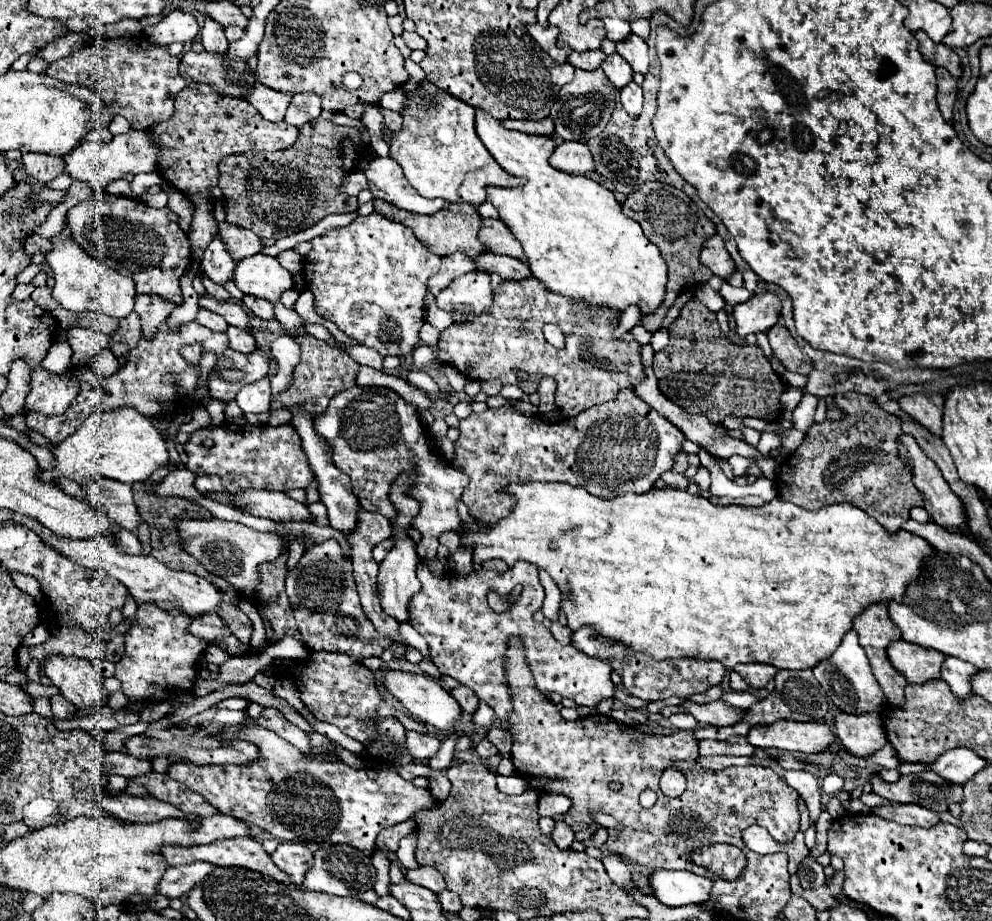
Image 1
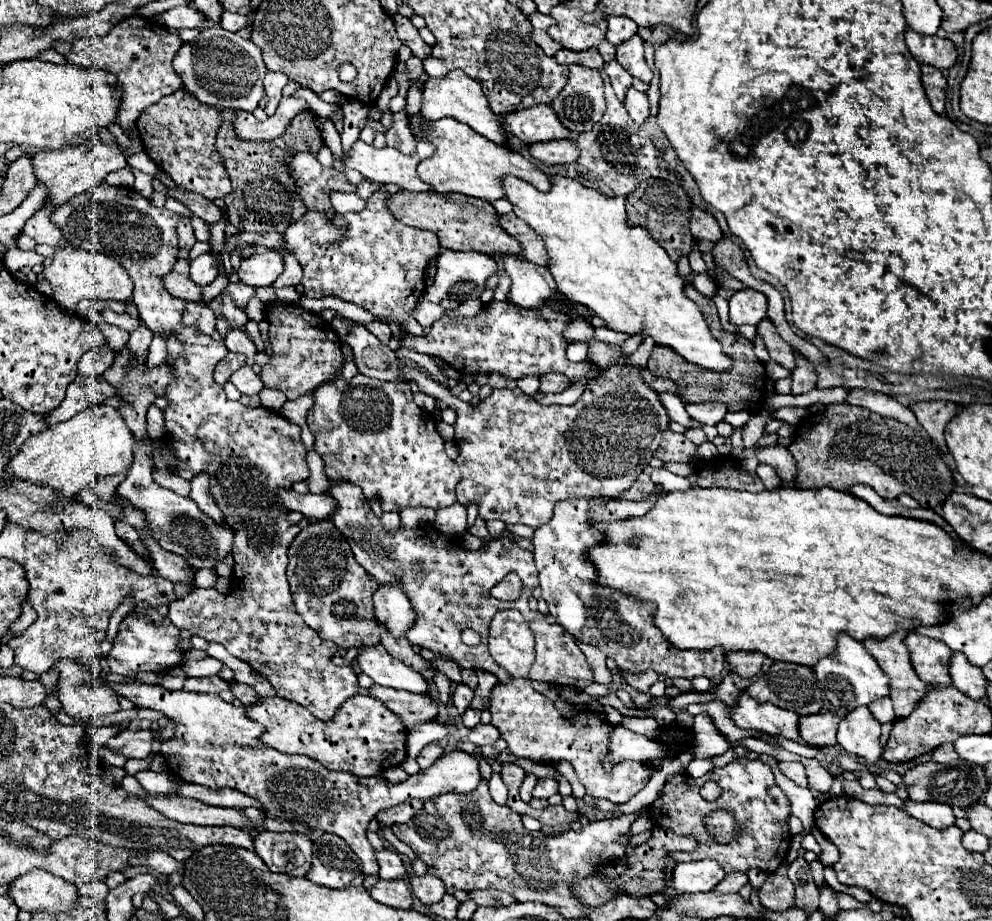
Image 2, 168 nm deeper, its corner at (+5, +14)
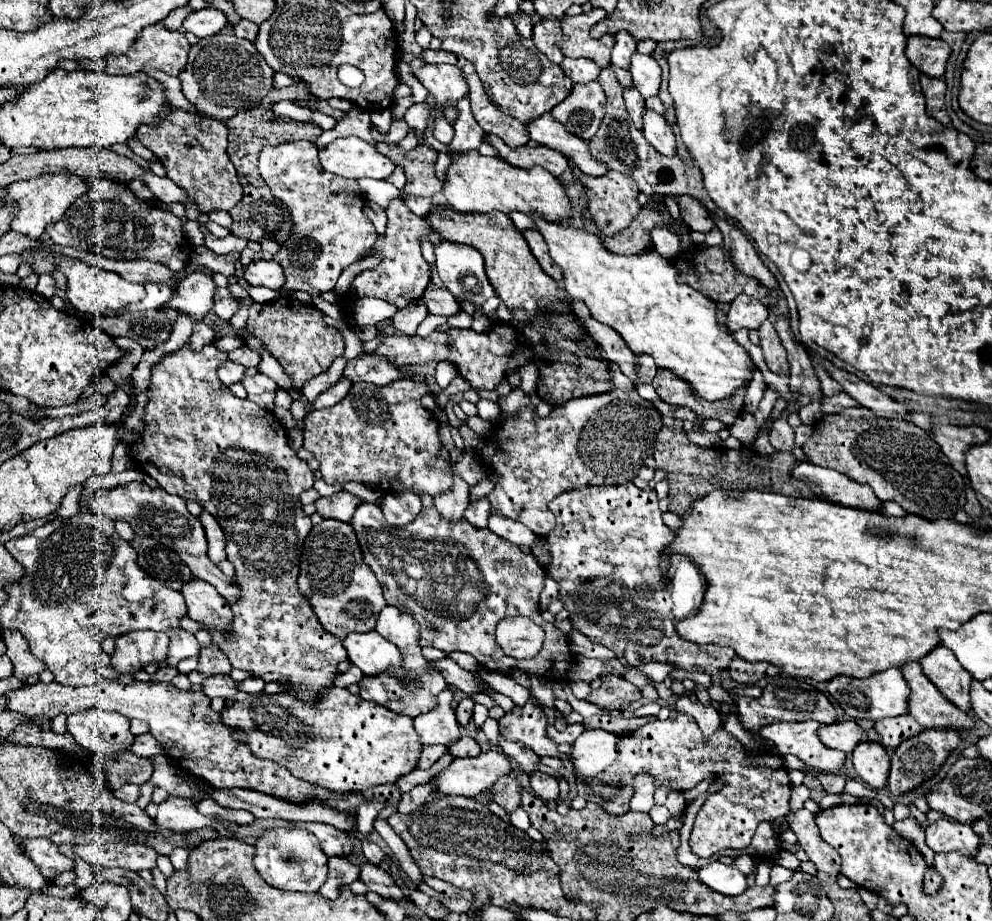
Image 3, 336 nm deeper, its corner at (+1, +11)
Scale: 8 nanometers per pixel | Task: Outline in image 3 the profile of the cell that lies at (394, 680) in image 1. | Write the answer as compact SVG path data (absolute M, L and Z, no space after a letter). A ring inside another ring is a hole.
M377 631L369 633L349 633L343 639L343 647L353 665L357 665L365 675L377 675L387 669L401 667L399 649L377 635Z

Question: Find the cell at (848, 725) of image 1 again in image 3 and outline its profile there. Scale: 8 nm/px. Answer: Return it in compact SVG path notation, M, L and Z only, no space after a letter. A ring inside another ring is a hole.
M859 743L853 751L853 767L857 775L873 789L883 789L889 777L891 755L877 743Z

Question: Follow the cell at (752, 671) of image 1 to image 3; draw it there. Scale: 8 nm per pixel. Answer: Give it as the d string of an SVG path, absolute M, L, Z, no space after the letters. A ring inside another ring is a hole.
M735 657L727 667L731 679L741 685L757 683L765 675L765 669L767 669L767 663L749 663L741 657Z

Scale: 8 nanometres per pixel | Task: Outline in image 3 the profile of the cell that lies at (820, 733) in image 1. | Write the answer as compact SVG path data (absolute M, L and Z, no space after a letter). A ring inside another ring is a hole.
M839 721L833 725L823 725L819 729L819 737L821 741L831 747L831 749L839 749L845 753L853 753L853 749L857 747L857 743L881 743L881 737L875 729L861 729L855 721Z

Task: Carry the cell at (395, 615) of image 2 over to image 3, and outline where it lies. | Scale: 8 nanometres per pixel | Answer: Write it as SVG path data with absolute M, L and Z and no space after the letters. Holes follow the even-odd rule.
M387 605L377 617L375 631L379 635L383 635L385 639L389 639L393 645L397 645L397 649L401 651L401 657L403 657L401 671L397 671L397 675L369 675L369 677L365 675L359 681L359 689L361 689L359 697L365 701L375 701L389 711L395 711L399 715L407 715L411 719L435 709L437 695L447 687L447 683L445 683L445 679L441 679L441 675L437 675L437 671L429 671L429 663L421 655L417 621L413 621L411 615L403 613L401 609Z

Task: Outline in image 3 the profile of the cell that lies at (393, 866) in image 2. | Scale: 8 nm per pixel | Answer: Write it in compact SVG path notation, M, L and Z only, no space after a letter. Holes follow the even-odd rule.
M361 839L361 849L363 849L363 855L365 855L365 859L369 863L379 865L383 861L383 851L381 851L381 847L377 843L371 843L367 839Z

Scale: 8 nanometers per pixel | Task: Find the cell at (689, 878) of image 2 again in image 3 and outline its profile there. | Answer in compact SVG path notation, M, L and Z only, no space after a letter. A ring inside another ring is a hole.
M713 861L705 867L701 867L699 879L707 887L711 887L713 891L723 893L723 895L741 895L747 889L745 875L737 867L723 865L721 861Z

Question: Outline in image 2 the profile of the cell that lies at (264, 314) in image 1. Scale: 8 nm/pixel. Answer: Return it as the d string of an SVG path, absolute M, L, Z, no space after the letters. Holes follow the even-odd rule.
M239 282L239 284L229 284L229 286L225 288L225 292L235 300L235 304L237 304L239 308L245 308L247 302L249 302L249 298L255 296L255 288L253 288L253 286L247 286L247 284L243 284L243 282Z

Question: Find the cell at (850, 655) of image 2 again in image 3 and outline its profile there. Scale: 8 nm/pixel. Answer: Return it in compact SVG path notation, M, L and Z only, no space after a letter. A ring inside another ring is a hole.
M897 667L889 671L875 673L867 679L853 679L853 677L835 677L827 683L827 689L831 697L841 705L841 709L851 717L851 719L871 719L879 721L885 717L899 717L907 713L907 699L909 699L909 685L901 671Z

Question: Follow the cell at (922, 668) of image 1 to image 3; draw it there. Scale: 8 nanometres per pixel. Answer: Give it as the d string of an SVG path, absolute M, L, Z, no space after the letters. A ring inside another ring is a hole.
M939 645L929 655L925 655L919 663L923 667L923 673L945 695L945 699L949 699L961 711L971 711L969 691L971 691L973 675L969 675L969 671L965 671L957 663L953 651Z

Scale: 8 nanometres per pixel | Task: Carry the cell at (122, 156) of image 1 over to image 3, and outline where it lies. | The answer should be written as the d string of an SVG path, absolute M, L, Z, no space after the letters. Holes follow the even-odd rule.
M41 175L37 179L29 179L29 181L17 181L13 185L7 187L7 195L3 197L3 205L13 205L17 203L17 213L11 221L11 229L19 231L27 237L41 237L45 227L51 223L57 223L63 213L67 211L67 207L81 197L87 191L87 183L77 177L77 175Z

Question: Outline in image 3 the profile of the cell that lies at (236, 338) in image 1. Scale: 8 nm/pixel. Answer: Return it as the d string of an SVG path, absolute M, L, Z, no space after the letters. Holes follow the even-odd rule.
M247 345L231 351L231 353L229 353L229 359L231 359L233 363L243 365L243 367L257 367L257 365L261 363L261 355L259 355L255 349L247 347Z

